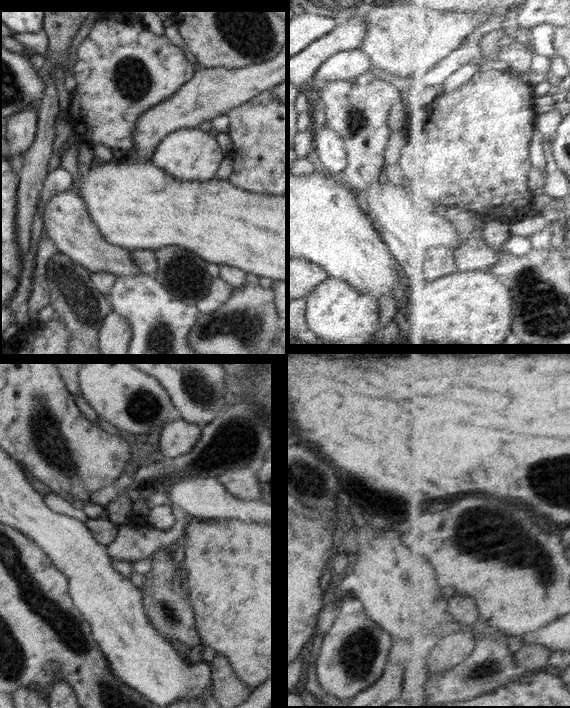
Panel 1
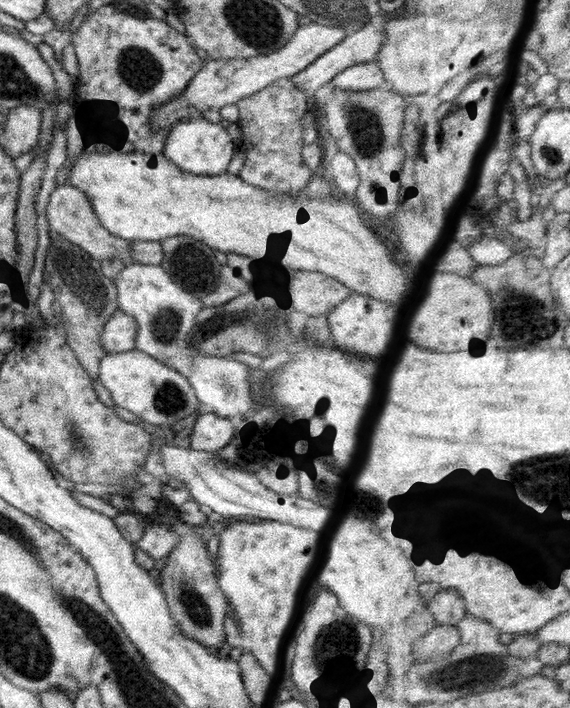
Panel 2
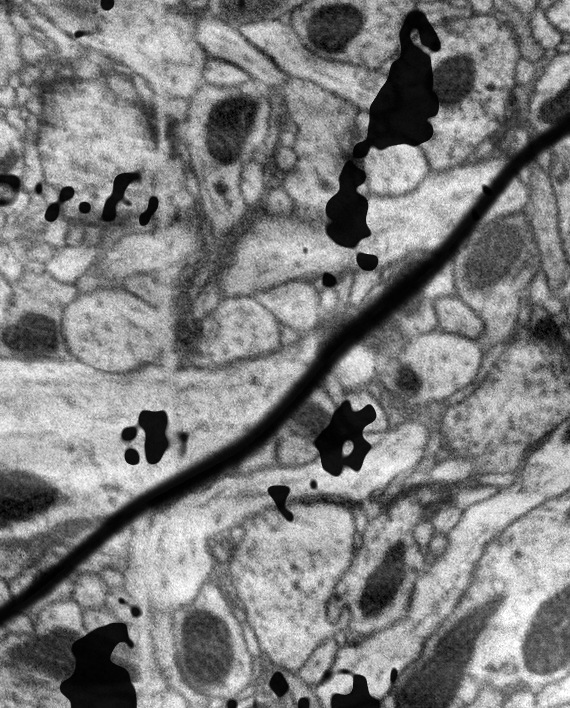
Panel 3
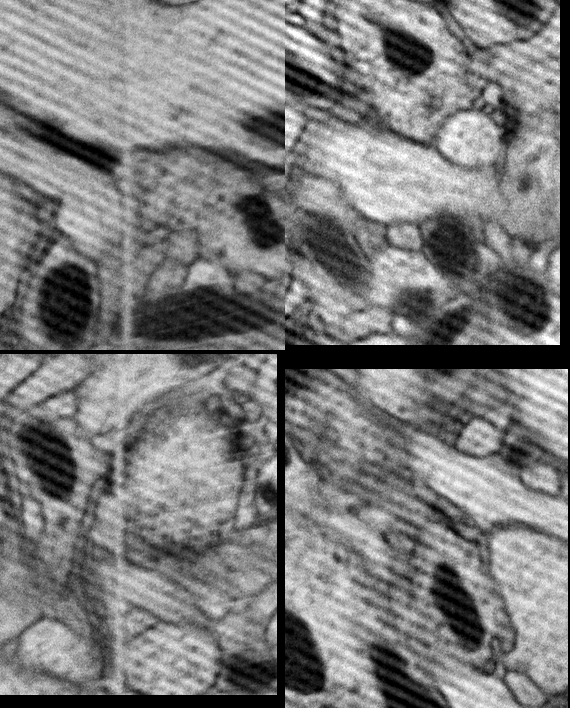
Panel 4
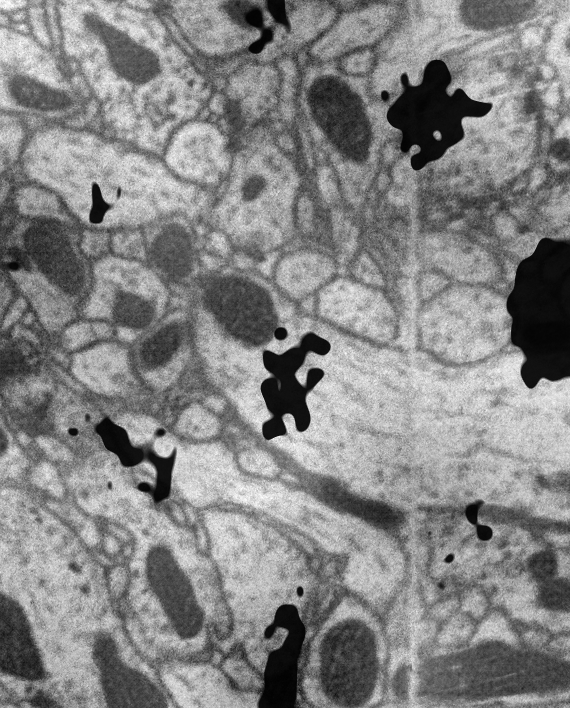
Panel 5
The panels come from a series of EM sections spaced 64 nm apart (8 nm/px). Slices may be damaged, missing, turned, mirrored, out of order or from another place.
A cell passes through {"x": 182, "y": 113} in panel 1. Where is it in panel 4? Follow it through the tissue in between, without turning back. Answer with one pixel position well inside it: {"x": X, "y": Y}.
{"x": 2, "y": 373}

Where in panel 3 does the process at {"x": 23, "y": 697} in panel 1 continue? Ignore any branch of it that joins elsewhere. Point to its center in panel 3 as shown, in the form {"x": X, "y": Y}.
{"x": 520, "y": 707}

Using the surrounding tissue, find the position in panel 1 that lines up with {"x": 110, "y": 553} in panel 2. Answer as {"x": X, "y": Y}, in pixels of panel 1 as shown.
{"x": 83, "y": 558}

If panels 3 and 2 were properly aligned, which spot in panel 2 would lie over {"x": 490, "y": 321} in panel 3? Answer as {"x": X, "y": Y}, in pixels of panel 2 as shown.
{"x": 83, "y": 334}

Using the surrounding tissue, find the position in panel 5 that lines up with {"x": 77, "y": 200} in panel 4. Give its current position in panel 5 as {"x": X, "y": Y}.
{"x": 363, "y": 558}

